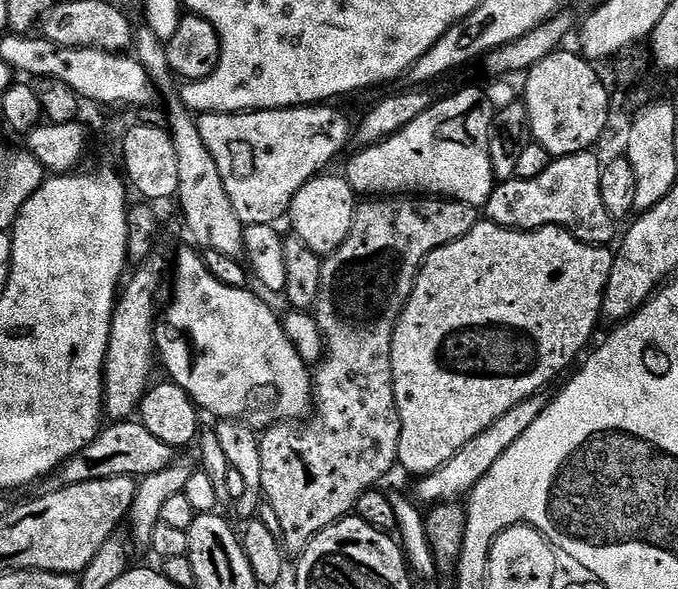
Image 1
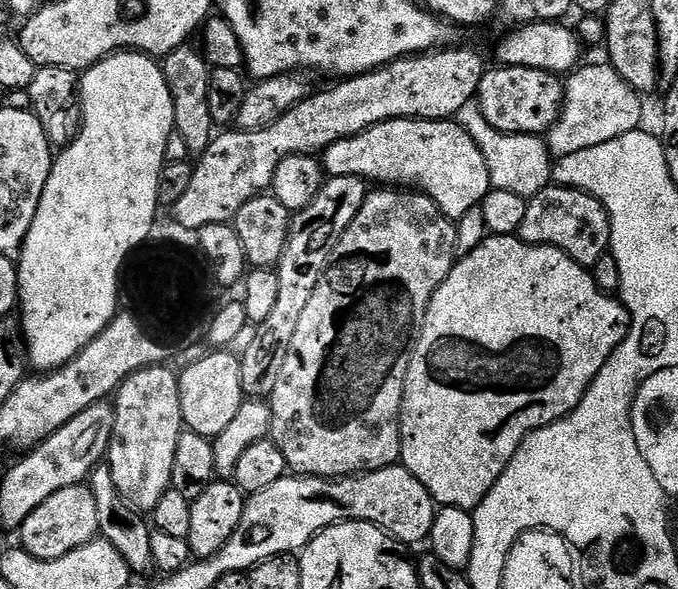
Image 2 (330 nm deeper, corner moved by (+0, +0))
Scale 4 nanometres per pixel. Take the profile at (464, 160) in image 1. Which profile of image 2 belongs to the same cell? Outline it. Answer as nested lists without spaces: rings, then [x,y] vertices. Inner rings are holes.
[[[387,120],[372,128],[359,132],[345,140],[334,142],[322,153],[322,168],[328,176],[359,176],[365,182],[377,180],[380,186],[399,186],[404,190],[415,190],[429,196],[442,210],[442,214],[453,222],[460,222],[467,212],[475,213],[484,195],[491,192],[490,170],[482,150],[465,128],[451,120]]]

